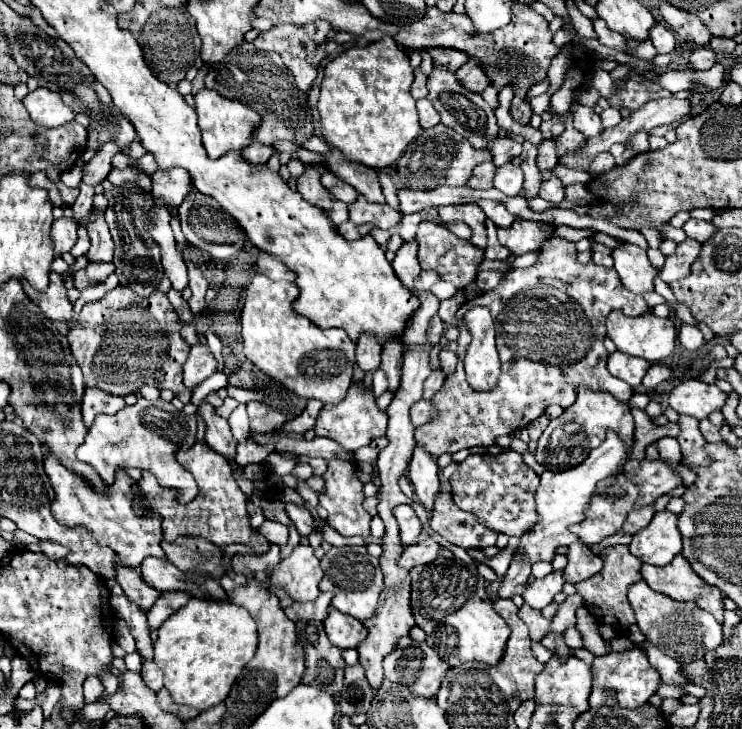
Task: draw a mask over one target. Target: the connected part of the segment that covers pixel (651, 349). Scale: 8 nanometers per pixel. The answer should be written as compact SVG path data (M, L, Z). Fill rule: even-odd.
M613 310L607 316L607 336L615 342L617 350L621 350L625 354L639 356L639 358L645 358L649 362L661 362L673 352L677 330L675 330L675 324L671 318L657 318L651 312L631 318L631 316L621 314L619 310Z

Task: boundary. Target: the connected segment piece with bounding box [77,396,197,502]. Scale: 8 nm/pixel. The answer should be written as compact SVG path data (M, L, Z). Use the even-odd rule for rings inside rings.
M137 398L133 406L125 406L117 414L97 414L95 422L87 430L85 442L77 450L77 458L89 462L105 484L113 484L115 468L135 466L139 470L149 470L157 476L159 484L165 488L177 488L181 502L191 502L197 496L197 484L189 470L185 470L175 460L177 448L189 448L195 444L197 432L197 414L189 416L183 410L173 408L165 400L147 400Z

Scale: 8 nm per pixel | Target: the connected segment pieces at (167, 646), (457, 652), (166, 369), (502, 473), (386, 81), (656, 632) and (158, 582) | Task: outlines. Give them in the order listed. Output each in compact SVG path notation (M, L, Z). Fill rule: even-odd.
M191 598L187 606L169 616L159 628L155 662L165 674L165 688L171 692L171 698L177 704L189 704L203 712L227 698L243 666L255 656L257 642L255 620L243 606L235 606L229 598Z
M439 556L427 566L411 568L411 612L417 626L425 630L427 644L449 666L461 666L471 660L491 666L497 664L511 634L509 626L493 610L485 594L485 580L477 566L455 558L447 560Z
M117 288L99 302L87 302L81 310L79 326L71 328L67 338L71 352L83 370L85 386L127 396L149 384L159 390L167 388L183 404L189 404L191 390L183 386L183 362L187 362L191 346L181 338L179 330L181 316L165 294L153 294L125 306L125 290L121 292L121 288Z
M507 450L501 452L497 456L491 454L469 454L457 468L457 472L451 476L449 480L451 490L455 494L455 502L461 510L467 510L471 514L475 514L485 526L489 526L495 532L503 532L509 536L517 536L521 538L523 534L527 534L527 530L531 530L537 520L539 514L535 510L535 490L539 486L539 476L523 462L523 456L517 454L515 450Z
M393 38L371 42L365 48L353 46L325 66L319 114L321 134L339 148L347 160L383 170L395 164L407 144L421 132L415 98L411 96L413 68L409 56L399 50Z
M643 580L631 586L629 602L635 612L637 626L647 636L647 640L659 648L669 648L671 654L679 648L679 660L689 662L693 658L703 658L705 650L717 648L723 640L721 624L709 612L697 608L691 602L677 602L665 594L659 594L651 590Z
M147 556L141 562L141 574L143 580L153 586L159 592L167 592L167 590L187 590L185 586L185 574L175 568L169 560L165 558L155 558L155 556Z

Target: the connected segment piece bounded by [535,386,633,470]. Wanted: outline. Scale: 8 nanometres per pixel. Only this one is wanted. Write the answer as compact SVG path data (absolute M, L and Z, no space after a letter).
M579 386L575 404L565 408L565 412L559 418L551 420L549 426L543 430L535 458L547 470L569 470L569 468L581 464L587 458L589 450L597 448L603 442L607 428L613 428L627 444L631 444L633 442L631 408L627 404L619 402L611 394L603 394L603 392L587 390L585 386Z

